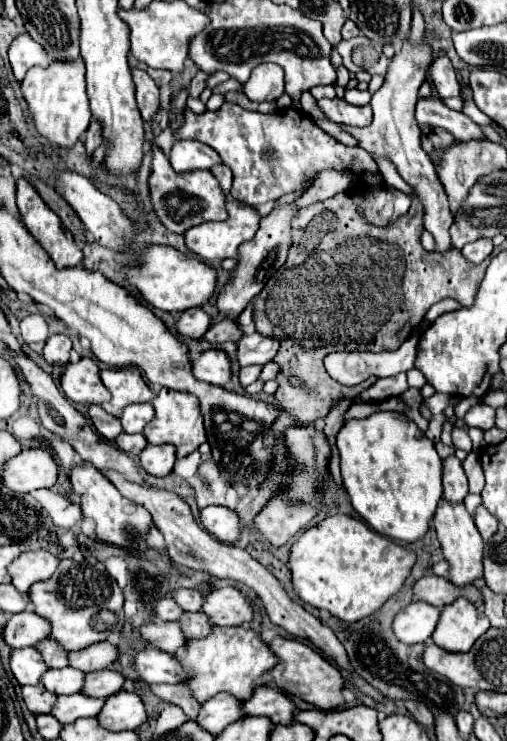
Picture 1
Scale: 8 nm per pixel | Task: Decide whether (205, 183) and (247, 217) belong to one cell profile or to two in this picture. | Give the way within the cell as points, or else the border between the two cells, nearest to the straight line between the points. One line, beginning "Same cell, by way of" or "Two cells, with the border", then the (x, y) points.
Two cells, with the border (185, 235), (185, 233), (191, 227), (200, 225), (202, 224), (202, 222), (227, 220), (229, 218), (229, 214), (226, 206), (227, 197), (229, 195)

